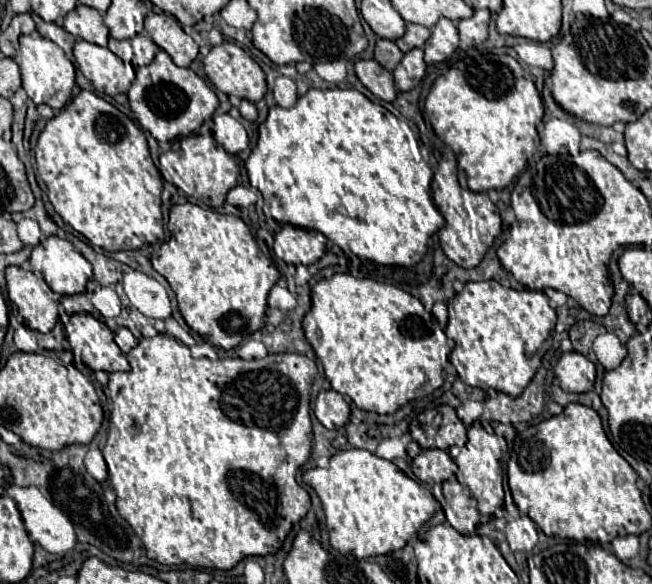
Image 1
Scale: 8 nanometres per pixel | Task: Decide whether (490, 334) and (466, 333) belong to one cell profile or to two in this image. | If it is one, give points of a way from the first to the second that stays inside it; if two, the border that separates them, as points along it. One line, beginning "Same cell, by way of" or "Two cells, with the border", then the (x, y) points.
Same cell, by way of (469, 327)

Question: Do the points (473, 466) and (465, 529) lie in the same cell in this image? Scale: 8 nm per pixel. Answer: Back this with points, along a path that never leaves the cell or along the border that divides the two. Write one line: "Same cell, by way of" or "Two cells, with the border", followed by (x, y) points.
Two cells, with the border (454, 478), (457, 479), (458, 482), (461, 483), (463, 486), (468, 487), (468, 489), (470, 489), (472, 495), (476, 498), (477, 508), (481, 514)

